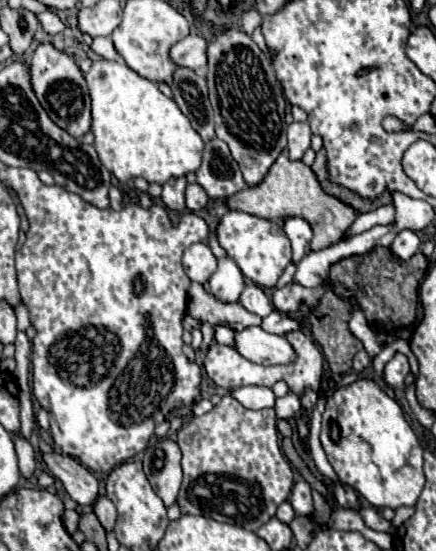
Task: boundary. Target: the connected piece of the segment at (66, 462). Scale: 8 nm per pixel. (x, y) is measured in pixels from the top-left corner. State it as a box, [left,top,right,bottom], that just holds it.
[43,453,99,507]

